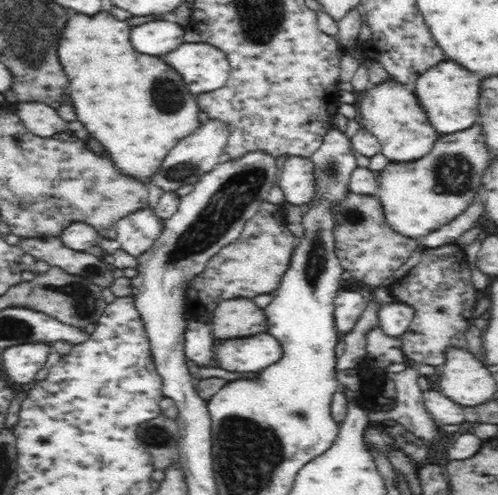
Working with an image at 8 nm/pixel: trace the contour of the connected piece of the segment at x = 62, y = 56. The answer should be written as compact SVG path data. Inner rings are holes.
M108 10L94 16L70 14L57 44L57 55L69 80L66 94L72 98L70 105L78 114L77 120L112 154L114 162L111 164L115 168L120 166L124 172L138 174L134 176L135 180L157 173L173 146L198 128L199 106L195 95L187 89L186 82L162 57L139 54L131 48L130 30L132 26L127 21L118 20Z

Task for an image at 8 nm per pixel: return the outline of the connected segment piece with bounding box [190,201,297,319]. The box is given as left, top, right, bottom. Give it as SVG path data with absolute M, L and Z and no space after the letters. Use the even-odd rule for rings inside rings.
M262 201L258 204L258 209L252 218L246 222L245 227L241 230L241 236L237 238L232 244L224 245L210 260L207 262L205 269L192 279L190 288L196 290L198 298L196 303L204 306L205 317L211 319L213 316L213 310L222 301L229 300L234 297L248 297L254 298L262 293L272 293L278 288L283 274L286 272L286 266L290 266L290 254L294 254L294 242L297 241L297 237L292 233L292 240L279 240L274 242L274 236L272 240L266 240L266 236L270 234L280 234L282 230L286 230L287 220L285 219L285 210L282 204L273 204L269 201Z

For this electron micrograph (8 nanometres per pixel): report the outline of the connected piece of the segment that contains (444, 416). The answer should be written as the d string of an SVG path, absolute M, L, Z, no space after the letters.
M437 389L421 390L423 401L427 406L427 412L437 422L444 425L463 424L464 410L462 405L455 404L448 397L444 397Z

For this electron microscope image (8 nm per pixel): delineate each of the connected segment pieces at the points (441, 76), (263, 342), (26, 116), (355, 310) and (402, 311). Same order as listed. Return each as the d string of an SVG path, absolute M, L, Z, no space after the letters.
M445 57L418 78L413 87L415 96L423 112L426 112L427 120L430 120L431 126L439 136L448 136L466 130L478 123L480 81L478 75L467 72L465 68Z
M260 333L234 339L214 338L213 358L228 372L253 372L280 360L281 343L273 335Z
M40 100L17 102L16 113L32 134L42 138L66 132L68 128L68 123L58 115L58 111Z
M344 289L335 298L334 318L340 332L348 332L354 326L360 314L366 310L367 300L359 291Z
M380 303L377 306L379 329L388 338L401 338L416 314L416 309L404 303Z

